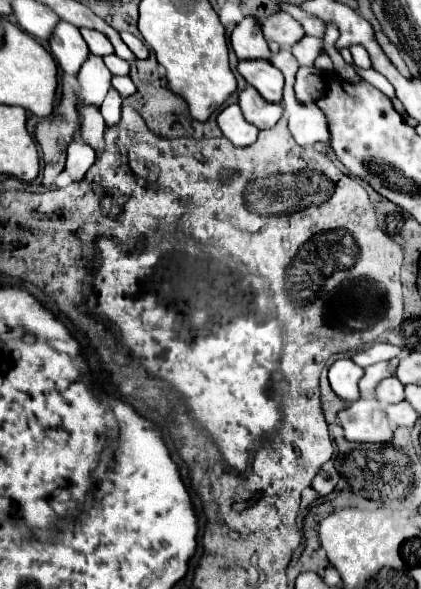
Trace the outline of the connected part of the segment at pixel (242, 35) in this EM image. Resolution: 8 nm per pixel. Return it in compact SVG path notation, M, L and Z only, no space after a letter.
M245 17L231 35L231 47L239 61L269 59L267 41L261 35L261 27L253 17Z

